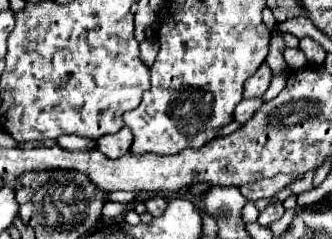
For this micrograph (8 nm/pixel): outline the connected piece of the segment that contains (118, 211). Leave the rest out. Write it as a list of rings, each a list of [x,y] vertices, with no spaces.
[[[107,202],[104,204],[102,216],[112,219],[119,217],[125,210],[125,205],[118,202]]]

